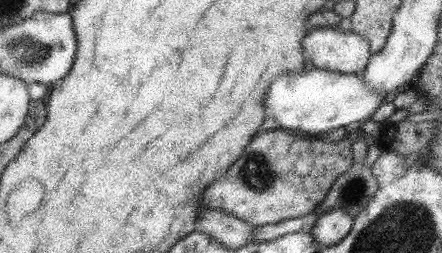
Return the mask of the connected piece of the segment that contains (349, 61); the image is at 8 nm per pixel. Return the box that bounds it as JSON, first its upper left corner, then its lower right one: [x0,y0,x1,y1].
[301,27,372,74]

